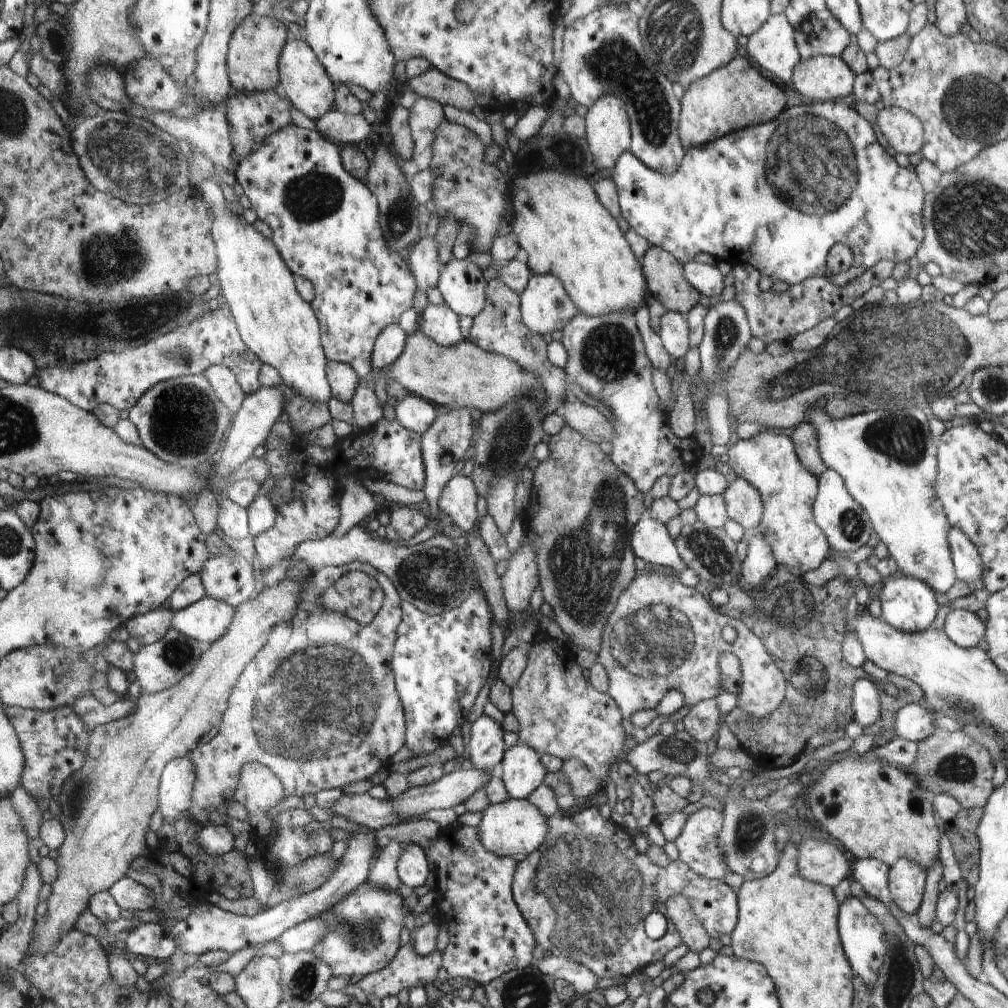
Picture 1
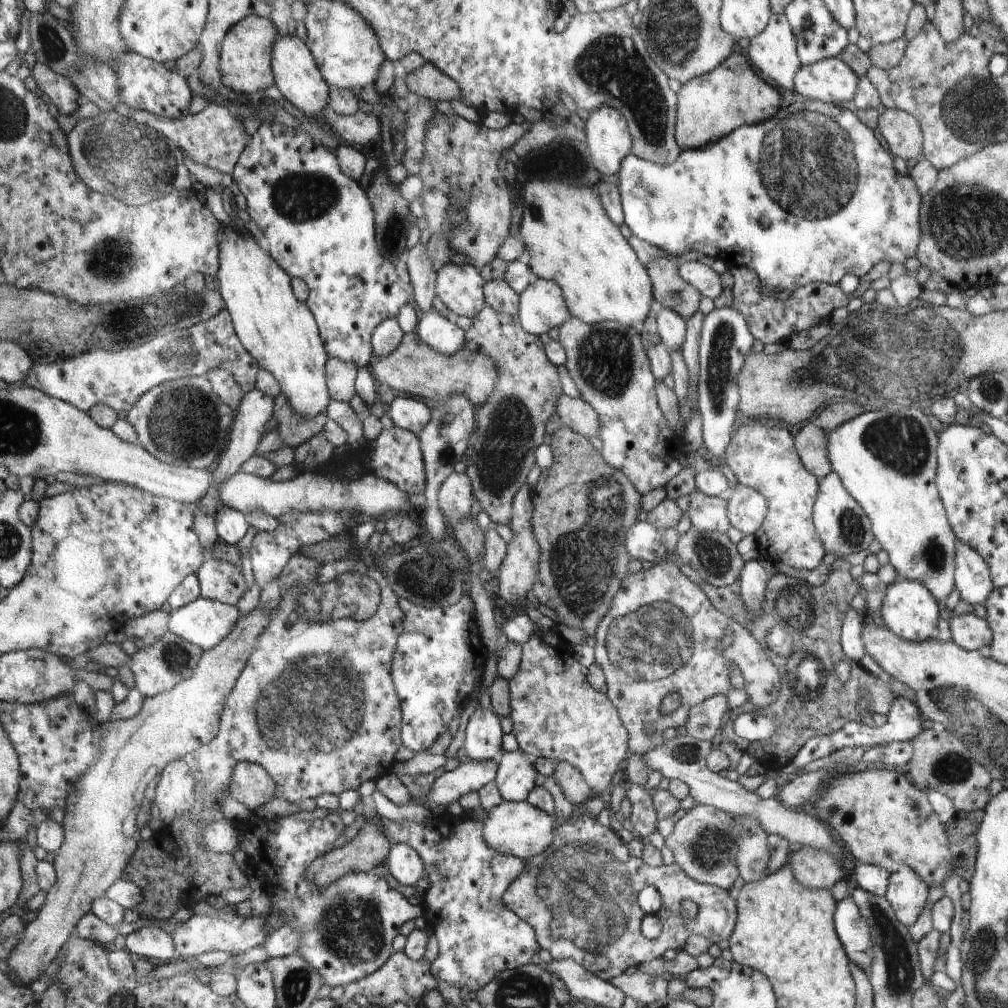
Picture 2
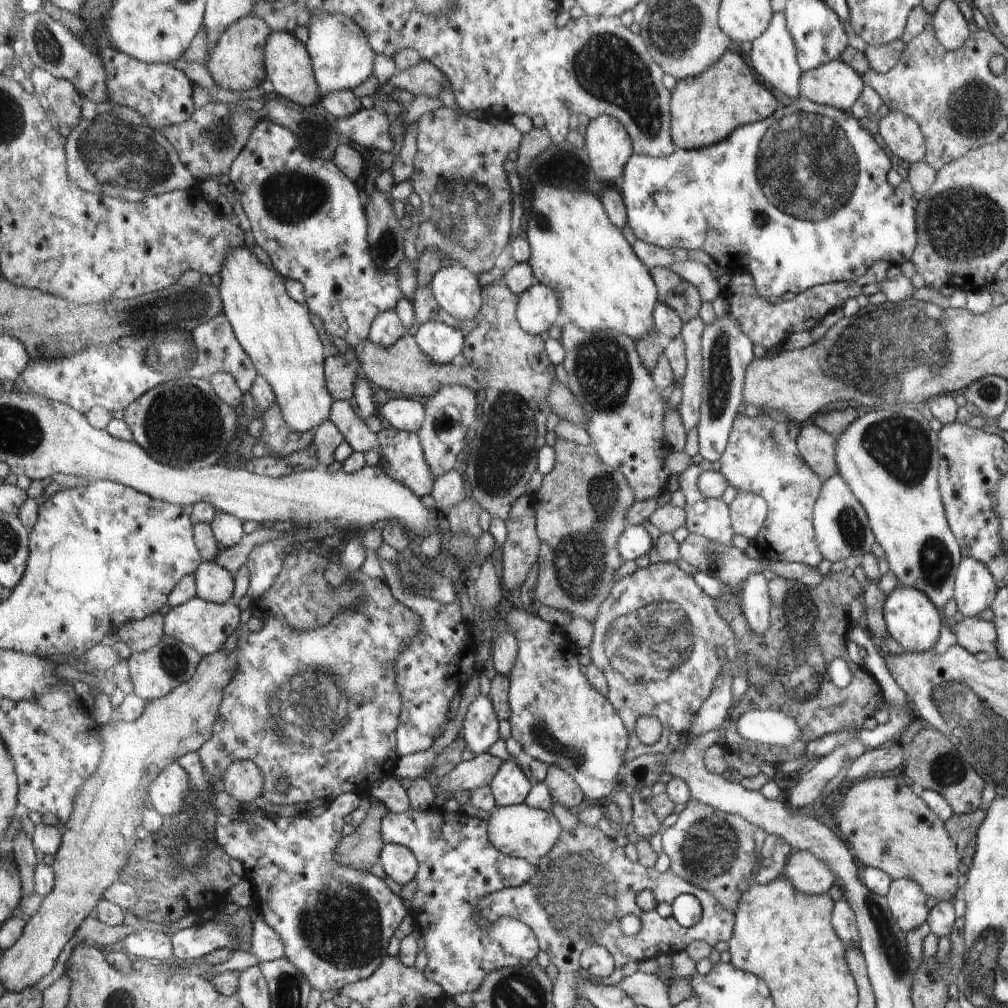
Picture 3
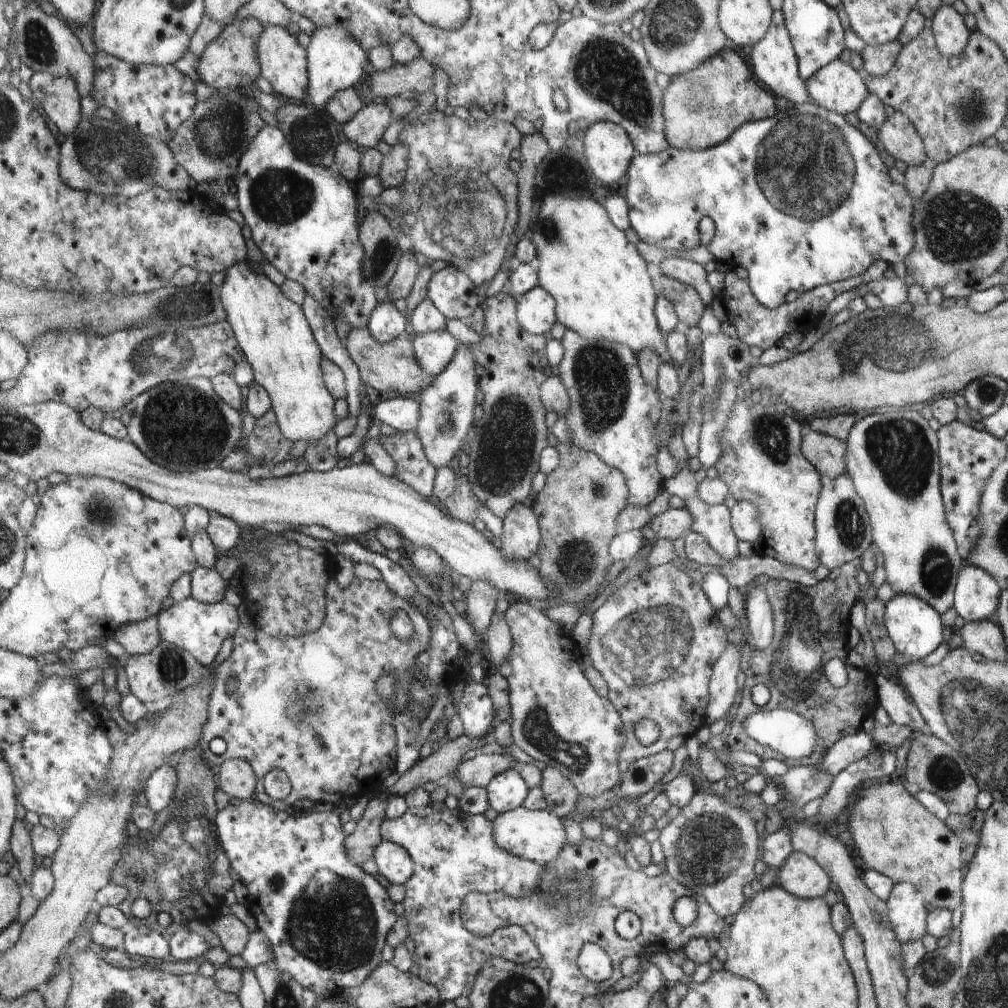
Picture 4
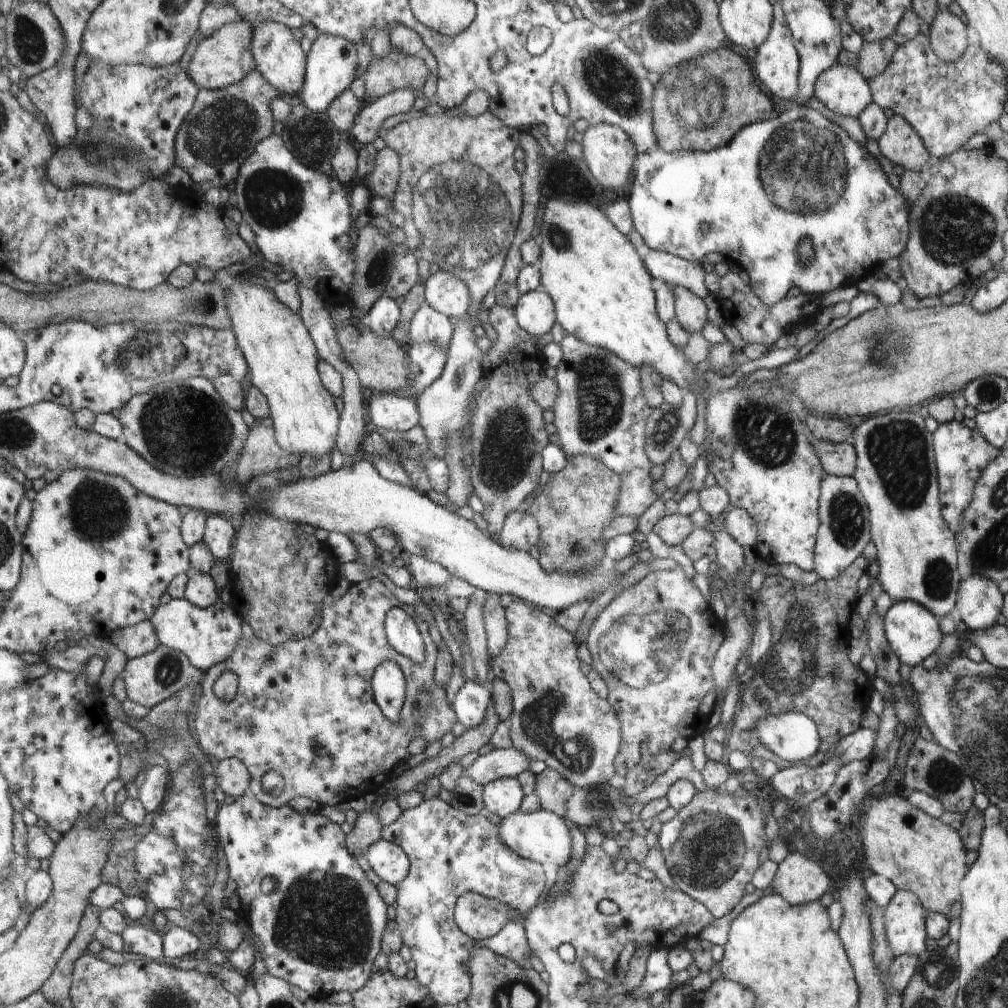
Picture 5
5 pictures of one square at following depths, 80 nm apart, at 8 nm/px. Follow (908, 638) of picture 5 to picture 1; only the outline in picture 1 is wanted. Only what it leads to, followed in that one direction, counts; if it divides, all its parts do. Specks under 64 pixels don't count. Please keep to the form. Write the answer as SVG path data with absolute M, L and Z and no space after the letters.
M896 574L885 579L885 583L879 590L878 598L881 602L881 617L889 622L890 626L907 633L928 630L936 618L936 612L938 612L936 596L924 584L924 581L902 574Z

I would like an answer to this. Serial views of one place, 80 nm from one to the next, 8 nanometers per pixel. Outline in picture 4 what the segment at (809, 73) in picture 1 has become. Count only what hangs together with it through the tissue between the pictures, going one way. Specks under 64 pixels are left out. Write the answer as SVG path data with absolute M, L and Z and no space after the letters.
M839 58L834 59L824 68L818 70L817 73L814 73L805 86L813 103L841 115L856 111L870 93L868 84L864 81L863 71L856 70L849 64L843 63Z

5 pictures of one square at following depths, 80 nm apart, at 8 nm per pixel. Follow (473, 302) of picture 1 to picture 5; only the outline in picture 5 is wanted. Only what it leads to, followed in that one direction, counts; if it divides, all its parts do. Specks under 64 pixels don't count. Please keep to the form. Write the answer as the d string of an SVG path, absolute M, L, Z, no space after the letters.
M439 269L425 284L425 302L448 318L462 318L470 310L470 290L466 282Z

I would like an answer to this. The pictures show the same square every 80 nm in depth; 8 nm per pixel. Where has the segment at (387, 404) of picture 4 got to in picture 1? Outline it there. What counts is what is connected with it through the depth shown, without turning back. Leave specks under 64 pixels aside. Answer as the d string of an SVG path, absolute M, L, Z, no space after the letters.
M407 395L395 407L395 413L401 425L423 435L439 415L439 408L418 395Z

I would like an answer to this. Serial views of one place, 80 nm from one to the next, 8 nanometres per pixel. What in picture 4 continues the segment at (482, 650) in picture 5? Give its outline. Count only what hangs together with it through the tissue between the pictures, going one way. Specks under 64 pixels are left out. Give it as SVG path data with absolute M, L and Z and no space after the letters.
M474 581L464 594L467 614L474 621L477 634L485 638L491 624L491 618L496 610L496 604L506 592L495 587L490 581Z

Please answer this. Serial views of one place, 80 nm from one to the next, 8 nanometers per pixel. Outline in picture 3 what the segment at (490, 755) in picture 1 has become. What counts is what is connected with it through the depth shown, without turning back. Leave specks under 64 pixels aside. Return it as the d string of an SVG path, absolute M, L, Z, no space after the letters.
M480 692L471 702L464 716L462 735L468 744L467 749L476 756L488 753L498 742L499 719L489 696L484 696Z

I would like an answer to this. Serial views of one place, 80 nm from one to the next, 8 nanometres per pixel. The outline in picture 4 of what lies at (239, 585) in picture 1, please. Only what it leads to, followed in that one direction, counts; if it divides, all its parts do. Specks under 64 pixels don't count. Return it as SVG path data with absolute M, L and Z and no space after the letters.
M199 566L193 572L193 597L200 602L218 604L226 600L230 581L216 568Z

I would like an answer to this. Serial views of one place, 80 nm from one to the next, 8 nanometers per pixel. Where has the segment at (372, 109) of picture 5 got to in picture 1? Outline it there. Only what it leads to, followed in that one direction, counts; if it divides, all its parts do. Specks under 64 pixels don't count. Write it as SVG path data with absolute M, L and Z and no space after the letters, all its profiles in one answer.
M336 109L315 121L317 130L339 148L358 145L372 131L363 114L349 115Z

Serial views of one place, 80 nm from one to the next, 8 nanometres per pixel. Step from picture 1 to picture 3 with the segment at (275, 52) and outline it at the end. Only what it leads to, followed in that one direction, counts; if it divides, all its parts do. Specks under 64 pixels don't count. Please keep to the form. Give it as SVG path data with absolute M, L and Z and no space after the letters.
M256 15L246 16L233 26L218 40L207 61L207 69L219 87L231 91L250 90L261 86L266 80L265 45L269 38L270 26Z

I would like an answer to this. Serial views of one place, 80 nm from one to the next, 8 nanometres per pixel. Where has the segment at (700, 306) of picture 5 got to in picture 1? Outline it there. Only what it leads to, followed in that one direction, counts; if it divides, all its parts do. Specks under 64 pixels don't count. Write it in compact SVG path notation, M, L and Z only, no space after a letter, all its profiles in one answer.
M650 245L642 258L642 270L646 275L646 286L649 286L650 297L659 300L668 311L686 316L698 304L700 292L685 278L684 264L664 247Z

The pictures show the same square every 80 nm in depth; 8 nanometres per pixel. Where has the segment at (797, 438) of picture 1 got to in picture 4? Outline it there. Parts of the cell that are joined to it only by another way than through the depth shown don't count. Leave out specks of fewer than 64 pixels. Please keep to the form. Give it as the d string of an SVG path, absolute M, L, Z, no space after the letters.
M808 427L802 452L826 480L846 474L845 441Z

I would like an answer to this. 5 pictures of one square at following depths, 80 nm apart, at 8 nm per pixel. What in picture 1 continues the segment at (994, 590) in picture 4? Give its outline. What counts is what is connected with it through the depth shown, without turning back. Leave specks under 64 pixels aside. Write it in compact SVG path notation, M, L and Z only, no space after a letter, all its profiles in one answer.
M954 525L949 526L949 547L957 565L958 580L969 582L977 590L983 588L984 567L977 546Z

